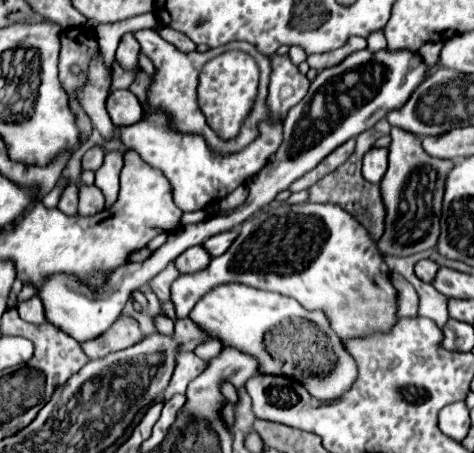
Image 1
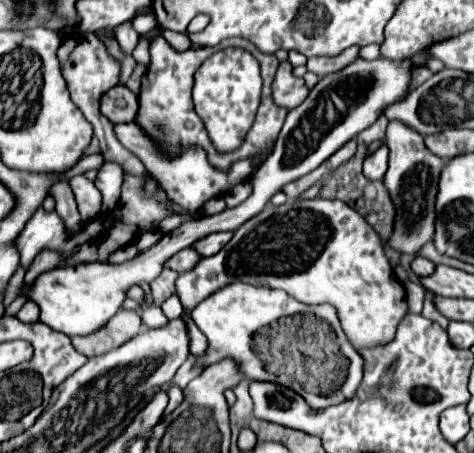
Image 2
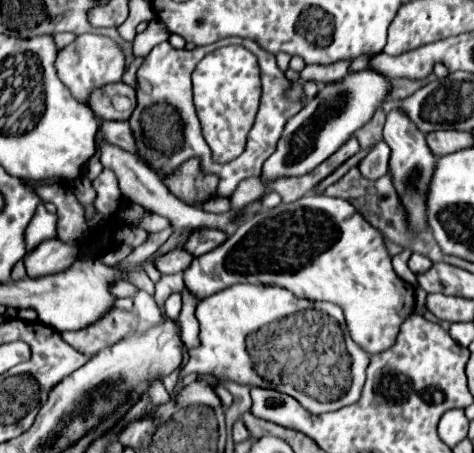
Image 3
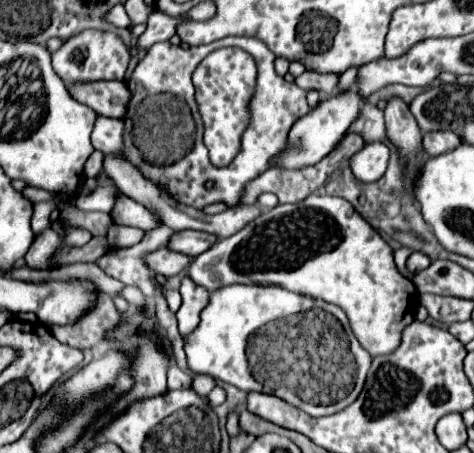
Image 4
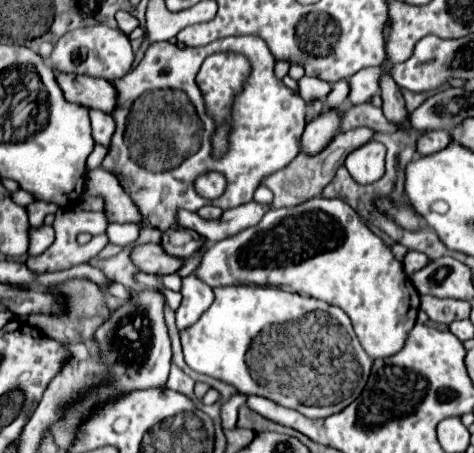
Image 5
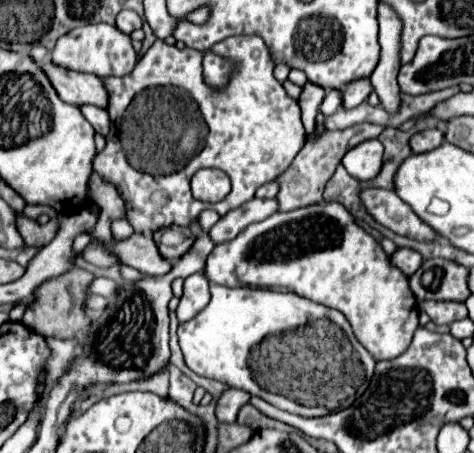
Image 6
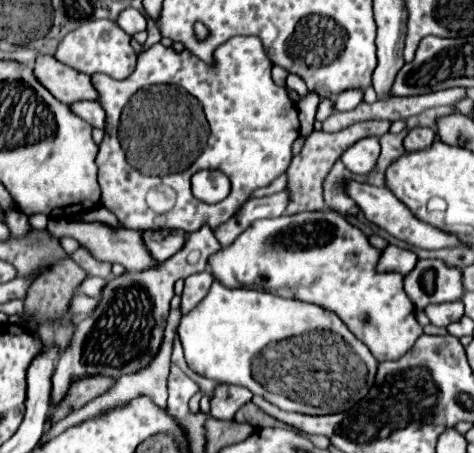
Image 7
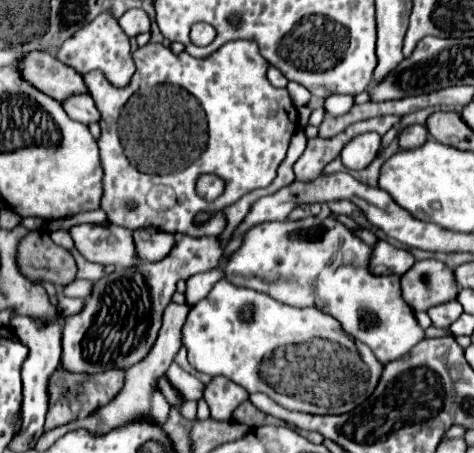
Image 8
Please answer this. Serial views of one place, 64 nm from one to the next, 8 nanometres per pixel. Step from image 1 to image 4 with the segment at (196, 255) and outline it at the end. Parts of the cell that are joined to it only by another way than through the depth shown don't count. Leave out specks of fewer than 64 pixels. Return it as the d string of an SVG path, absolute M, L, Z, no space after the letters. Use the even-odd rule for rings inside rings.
M158 248L154 252L144 254L144 264L154 274L164 274L168 278L168 276L174 276L174 274L186 270L190 264L190 258L180 252L172 252L168 248Z

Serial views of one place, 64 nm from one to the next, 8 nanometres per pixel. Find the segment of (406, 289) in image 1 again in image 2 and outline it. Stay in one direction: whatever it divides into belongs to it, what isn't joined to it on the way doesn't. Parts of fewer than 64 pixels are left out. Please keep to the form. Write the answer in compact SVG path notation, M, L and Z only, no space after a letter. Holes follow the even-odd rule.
M406 282L404 286L406 286L406 292L408 292L408 312L420 314L426 290L420 284L414 284L414 282Z

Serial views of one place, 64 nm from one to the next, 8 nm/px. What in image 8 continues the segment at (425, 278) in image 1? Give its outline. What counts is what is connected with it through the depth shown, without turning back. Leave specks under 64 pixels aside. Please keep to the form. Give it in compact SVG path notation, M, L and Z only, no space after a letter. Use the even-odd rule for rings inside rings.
M378 240L372 246L370 272L376 274L376 276L382 276L382 274L402 276L412 266L412 262L416 262L416 260L408 250L394 248L386 240Z

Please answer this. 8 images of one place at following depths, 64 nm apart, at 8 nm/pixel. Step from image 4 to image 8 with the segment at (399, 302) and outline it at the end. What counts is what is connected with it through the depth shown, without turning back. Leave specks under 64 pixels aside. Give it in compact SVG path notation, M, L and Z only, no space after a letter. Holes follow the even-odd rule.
M312 216L298 222L262 222L246 234L240 250L224 262L224 272L230 283L266 292L266 296L274 296L282 304L294 308L316 306L332 314L344 332L364 342L386 364L416 346L424 338L424 330L400 296L400 278L372 276L368 272L370 252L370 246L332 216Z

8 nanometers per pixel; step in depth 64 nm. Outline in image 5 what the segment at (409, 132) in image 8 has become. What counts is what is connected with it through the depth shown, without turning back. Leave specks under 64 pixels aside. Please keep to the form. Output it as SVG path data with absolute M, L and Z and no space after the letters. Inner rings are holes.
M430 130L430 132L426 132L426 134L422 134L418 138L416 152L422 154L422 156L434 154L434 152L446 148L450 142L452 142L452 138L450 138L448 132L444 132L444 130Z

